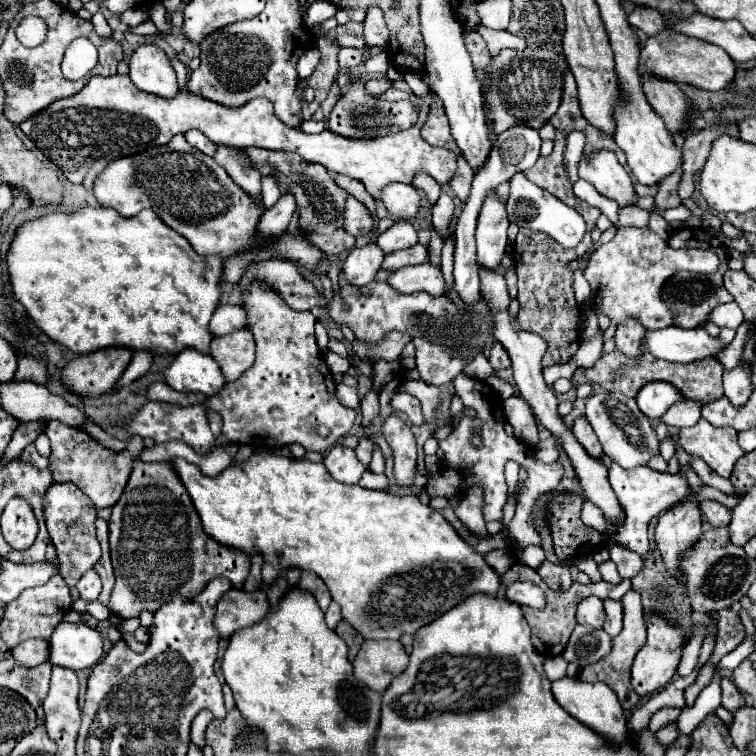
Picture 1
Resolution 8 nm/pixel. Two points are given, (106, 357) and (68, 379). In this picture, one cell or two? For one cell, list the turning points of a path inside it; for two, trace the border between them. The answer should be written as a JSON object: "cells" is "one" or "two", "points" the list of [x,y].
{"cells":"one","points":[[98,359]]}

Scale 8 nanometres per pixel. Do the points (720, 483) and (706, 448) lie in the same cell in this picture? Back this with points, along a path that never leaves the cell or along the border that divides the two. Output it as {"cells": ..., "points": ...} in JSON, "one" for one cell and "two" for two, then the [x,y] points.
{"cells":"two","points":[[690,456],[700,457],[711,470],[714,470],[719,476],[729,479]]}

